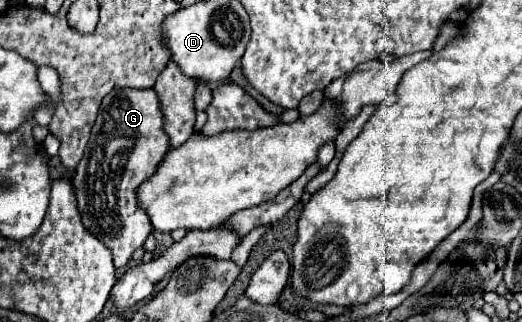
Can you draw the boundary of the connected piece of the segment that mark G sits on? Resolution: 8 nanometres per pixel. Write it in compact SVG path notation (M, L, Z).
M114 89L100 105L98 119L84 157L76 167L74 187L84 225L114 255L114 267L124 267L150 235L148 215L136 205L136 189L148 179L170 149L170 137L164 131L164 113L160 97L150 89Z

